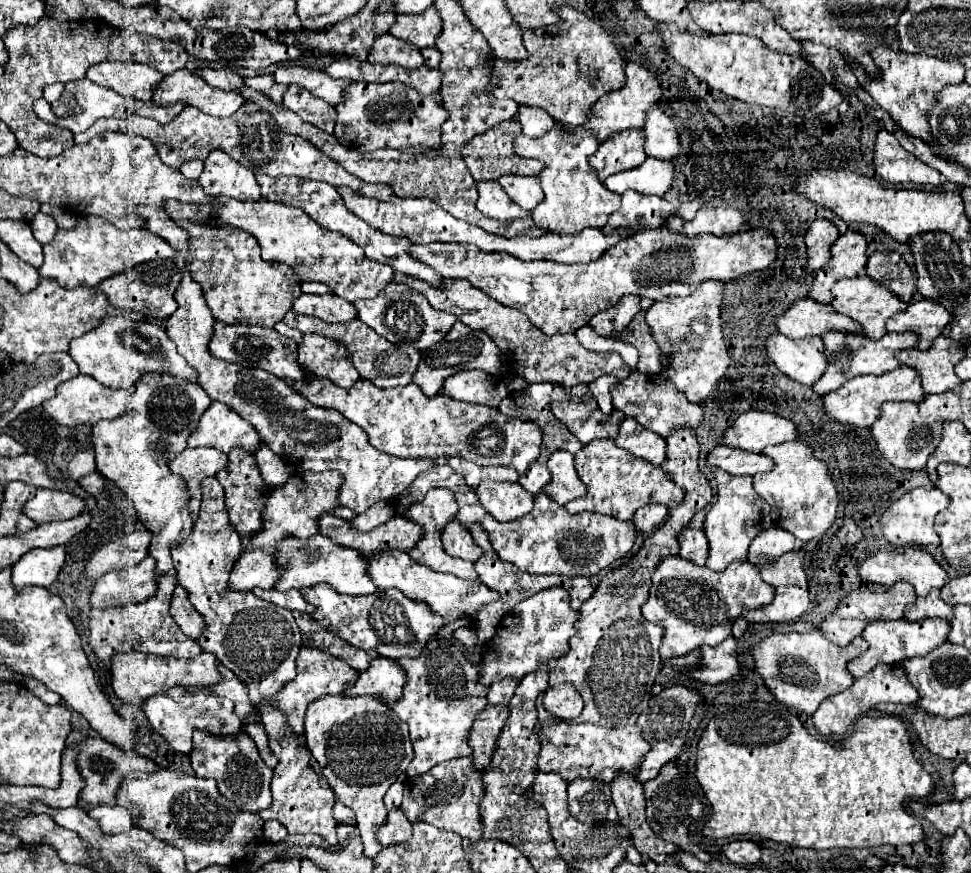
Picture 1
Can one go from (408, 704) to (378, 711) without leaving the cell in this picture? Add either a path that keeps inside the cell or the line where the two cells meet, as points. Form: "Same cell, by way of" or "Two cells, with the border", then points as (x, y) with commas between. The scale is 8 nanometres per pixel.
Two cells, with the border (392, 707), (392, 712), (409, 726), (409, 737), (413, 746), (414, 758), (412, 758), (405, 772)

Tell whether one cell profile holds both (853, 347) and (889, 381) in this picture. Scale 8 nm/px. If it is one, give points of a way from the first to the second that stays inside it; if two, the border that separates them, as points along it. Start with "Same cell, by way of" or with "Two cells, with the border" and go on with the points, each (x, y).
Two cells, with the border (822, 397), (842, 387), (854, 376), (866, 374), (880, 375), (884, 374), (884, 372), (891, 372), (901, 365)

